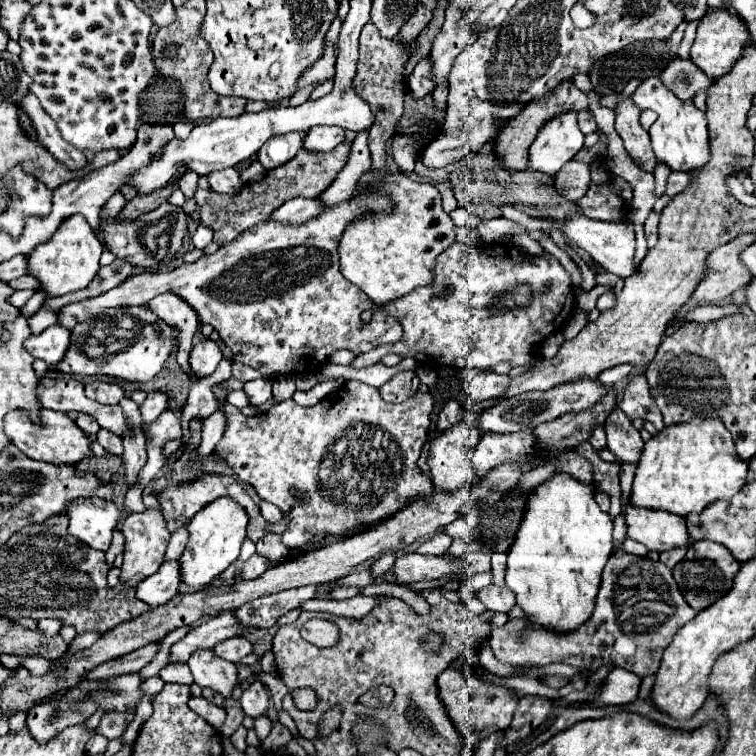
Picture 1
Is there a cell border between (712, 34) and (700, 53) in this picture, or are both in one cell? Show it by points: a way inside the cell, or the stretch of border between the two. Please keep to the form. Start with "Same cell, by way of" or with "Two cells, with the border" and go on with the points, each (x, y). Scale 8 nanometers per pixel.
Same cell, by way of (709, 46)

